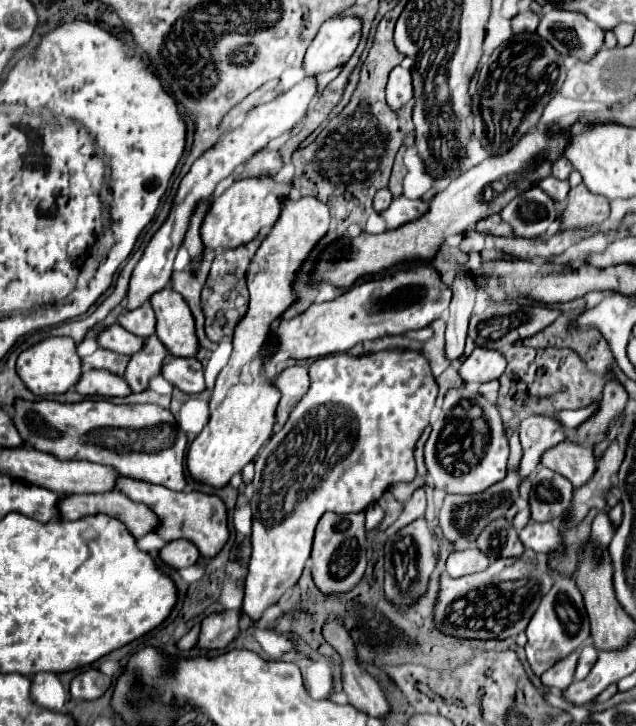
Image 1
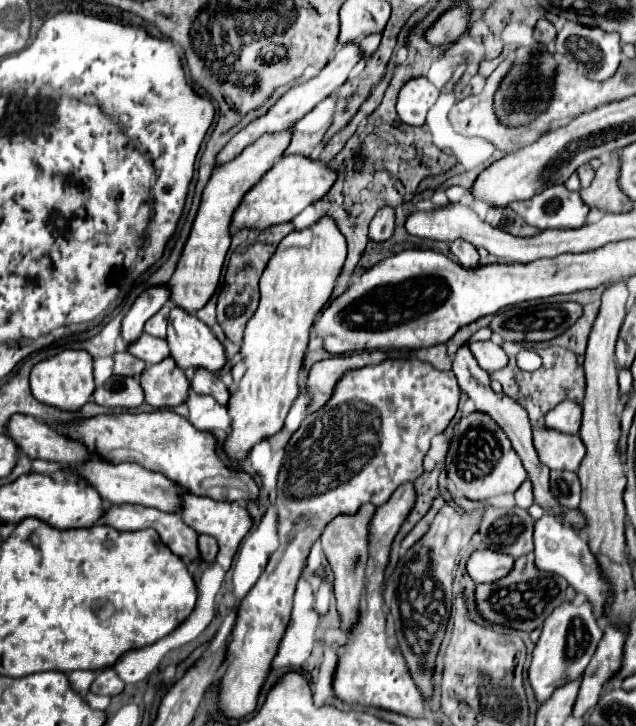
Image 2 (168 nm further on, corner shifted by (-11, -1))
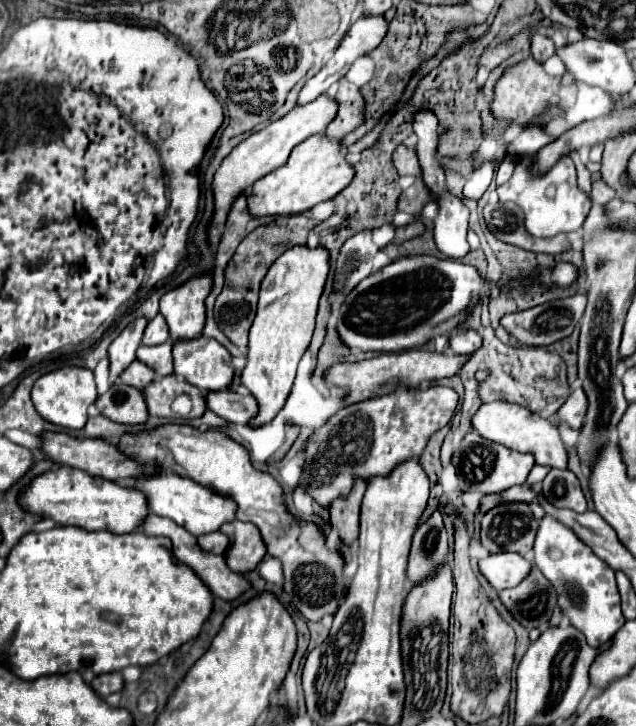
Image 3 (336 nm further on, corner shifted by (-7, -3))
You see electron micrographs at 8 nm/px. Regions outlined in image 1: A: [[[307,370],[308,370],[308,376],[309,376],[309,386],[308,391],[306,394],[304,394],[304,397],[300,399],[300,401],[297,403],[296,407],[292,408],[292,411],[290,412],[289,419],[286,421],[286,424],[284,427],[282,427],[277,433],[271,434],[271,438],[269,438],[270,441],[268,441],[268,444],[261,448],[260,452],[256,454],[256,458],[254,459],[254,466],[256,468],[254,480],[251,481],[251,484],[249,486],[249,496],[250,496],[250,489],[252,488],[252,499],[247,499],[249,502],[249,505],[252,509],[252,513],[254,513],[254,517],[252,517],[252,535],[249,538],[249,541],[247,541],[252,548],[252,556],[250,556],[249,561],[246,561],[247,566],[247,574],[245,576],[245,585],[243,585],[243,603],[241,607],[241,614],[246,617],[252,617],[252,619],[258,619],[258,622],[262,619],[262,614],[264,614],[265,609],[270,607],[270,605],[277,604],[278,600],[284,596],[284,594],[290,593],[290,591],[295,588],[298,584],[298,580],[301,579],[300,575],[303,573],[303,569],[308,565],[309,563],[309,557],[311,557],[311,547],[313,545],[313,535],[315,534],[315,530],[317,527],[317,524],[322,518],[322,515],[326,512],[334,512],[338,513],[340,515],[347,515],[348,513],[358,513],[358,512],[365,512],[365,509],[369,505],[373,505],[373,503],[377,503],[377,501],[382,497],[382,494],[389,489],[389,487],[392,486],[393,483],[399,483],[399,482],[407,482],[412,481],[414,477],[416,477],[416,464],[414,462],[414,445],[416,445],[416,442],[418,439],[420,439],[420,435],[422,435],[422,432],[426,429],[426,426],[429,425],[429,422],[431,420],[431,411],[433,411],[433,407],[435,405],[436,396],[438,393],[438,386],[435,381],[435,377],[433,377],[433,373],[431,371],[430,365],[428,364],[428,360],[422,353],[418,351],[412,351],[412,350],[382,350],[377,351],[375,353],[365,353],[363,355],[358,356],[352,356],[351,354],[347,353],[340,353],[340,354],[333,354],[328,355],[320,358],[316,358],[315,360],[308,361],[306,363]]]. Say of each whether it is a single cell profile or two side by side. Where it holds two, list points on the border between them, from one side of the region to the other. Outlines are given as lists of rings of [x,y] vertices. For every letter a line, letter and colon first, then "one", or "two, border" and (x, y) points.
A: one

